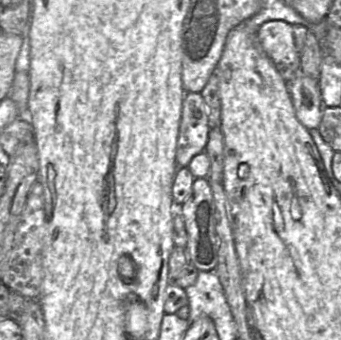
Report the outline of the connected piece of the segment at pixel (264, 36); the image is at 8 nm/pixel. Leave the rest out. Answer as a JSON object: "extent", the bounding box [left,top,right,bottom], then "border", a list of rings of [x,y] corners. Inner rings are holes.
{"extent":[256,20,301,82],"border":[[[283,20],[267,21],[257,29],[256,38],[285,82],[292,81],[301,71],[293,26]]]}

